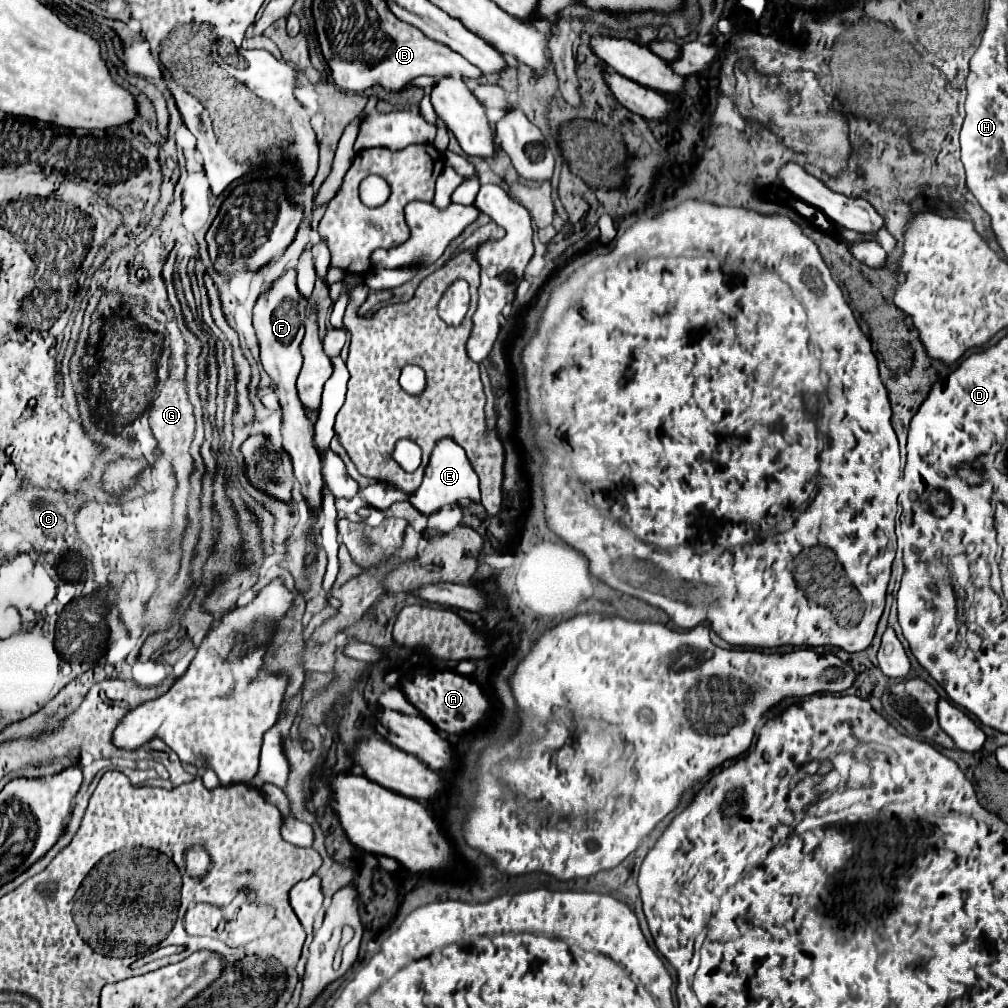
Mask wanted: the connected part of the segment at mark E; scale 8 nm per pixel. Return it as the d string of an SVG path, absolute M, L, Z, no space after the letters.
M441 438L433 452L431 452L431 460L425 468L425 476L423 482L419 486L417 492L413 492L409 496L409 502L421 512L421 514L433 514L437 510L441 510L443 506L455 504L457 500L471 500L471 502L479 502L481 500L481 492L479 492L479 478L477 474L471 470L471 464L465 456L465 450L453 442L451 438Z

